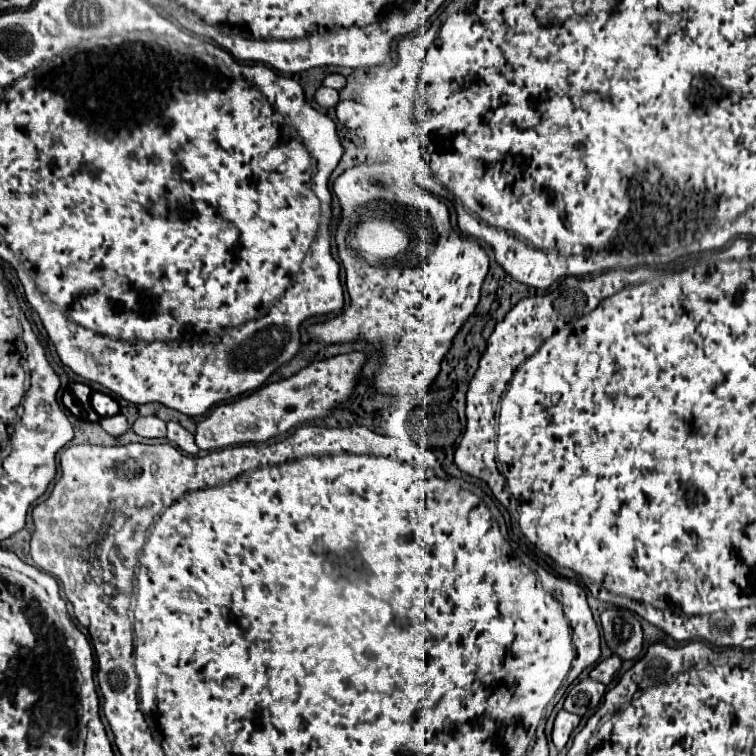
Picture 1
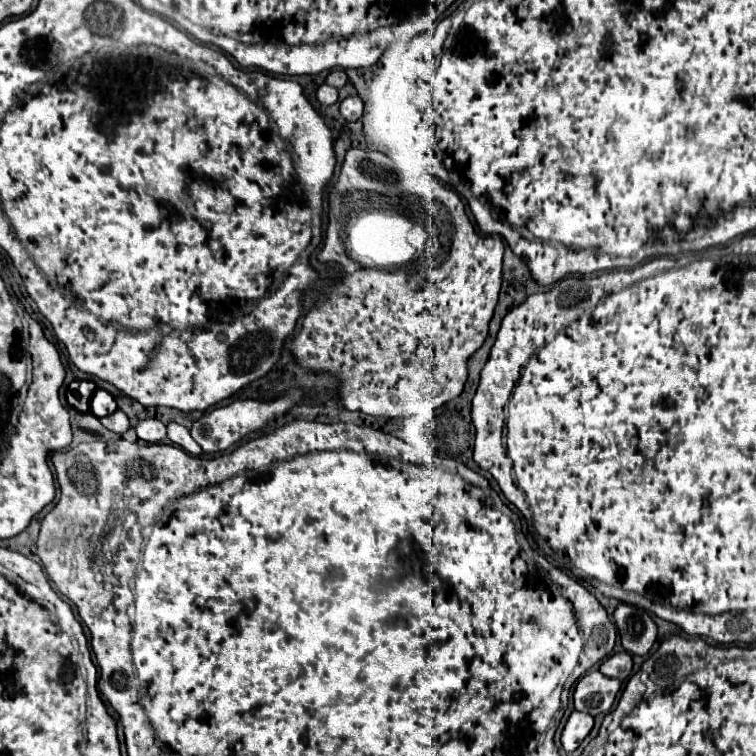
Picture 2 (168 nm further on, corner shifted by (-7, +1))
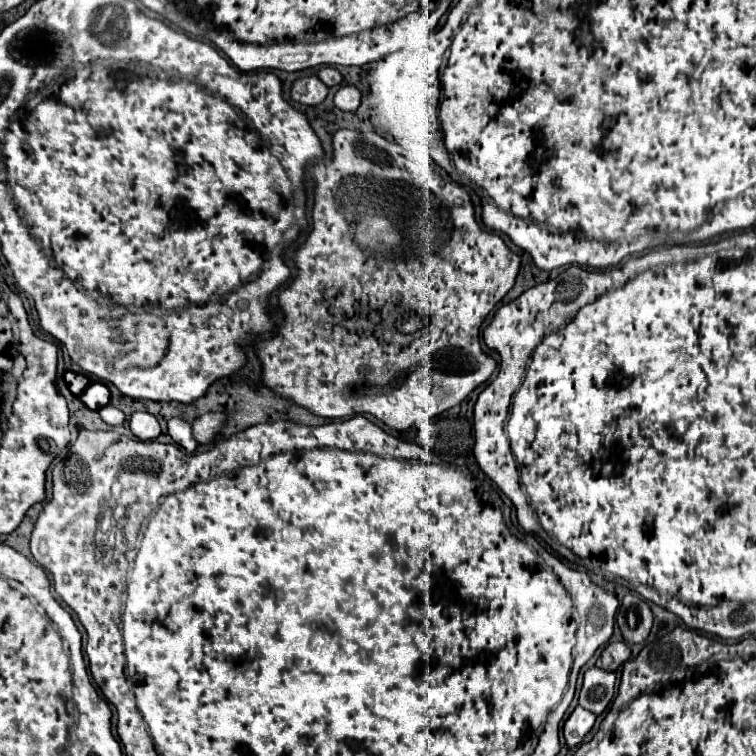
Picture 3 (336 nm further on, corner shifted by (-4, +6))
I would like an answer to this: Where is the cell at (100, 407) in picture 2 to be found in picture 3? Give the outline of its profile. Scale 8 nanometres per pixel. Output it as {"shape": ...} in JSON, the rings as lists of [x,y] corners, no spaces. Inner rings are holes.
{"shape":[[[92,382],[80,396],[80,400],[90,408],[90,410],[100,410],[110,402],[110,390],[106,388],[104,382]]]}

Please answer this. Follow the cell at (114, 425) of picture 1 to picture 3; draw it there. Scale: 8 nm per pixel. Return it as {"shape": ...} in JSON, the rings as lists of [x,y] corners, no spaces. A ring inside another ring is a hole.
{"shape":[[[112,404],[100,408],[98,414],[100,414],[100,418],[102,418],[106,424],[110,424],[110,426],[120,426],[120,424],[124,424],[124,420],[126,420],[124,412],[120,412],[118,408],[114,408]]]}

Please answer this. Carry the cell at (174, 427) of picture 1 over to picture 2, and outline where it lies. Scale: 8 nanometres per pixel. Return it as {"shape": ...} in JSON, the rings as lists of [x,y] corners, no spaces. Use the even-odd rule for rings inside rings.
{"shape":[[[169,423],[167,425],[167,437],[175,443],[175,445],[179,445],[181,449],[185,449],[189,455],[199,455],[201,453],[201,447],[195,443],[195,439],[191,437],[191,433],[189,433],[189,429],[185,429],[183,425],[179,425],[179,423]]]}

